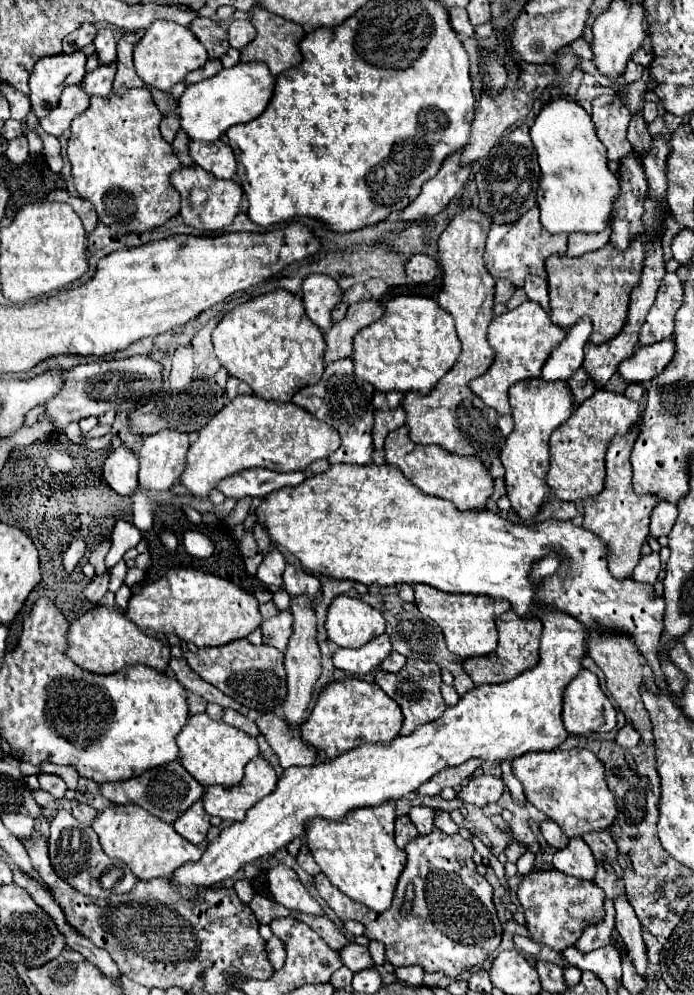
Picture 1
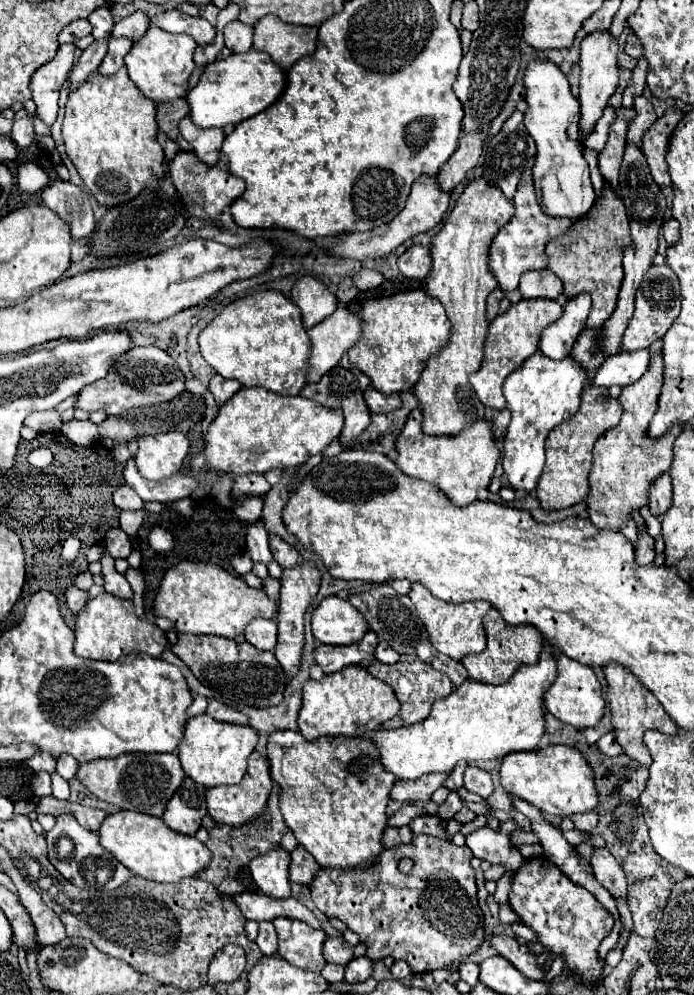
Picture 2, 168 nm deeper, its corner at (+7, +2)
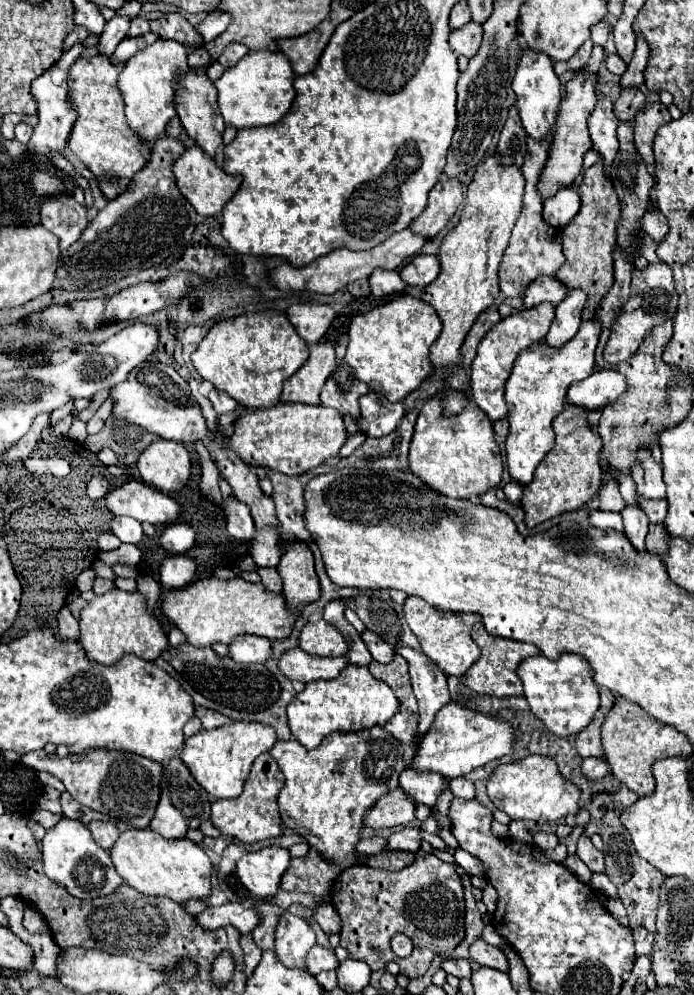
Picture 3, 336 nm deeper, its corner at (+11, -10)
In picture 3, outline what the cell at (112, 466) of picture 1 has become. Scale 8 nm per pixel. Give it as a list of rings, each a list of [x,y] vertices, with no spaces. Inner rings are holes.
[[[115,516],[113,522],[111,522],[111,530],[121,542],[127,542],[127,544],[139,544],[141,538],[143,538],[141,522],[137,522],[135,518]]]

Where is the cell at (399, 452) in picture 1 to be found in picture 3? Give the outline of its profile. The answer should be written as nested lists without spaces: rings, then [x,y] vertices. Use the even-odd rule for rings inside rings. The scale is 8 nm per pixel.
[[[439,398],[427,400],[417,416],[415,434],[411,438],[409,468],[425,482],[425,486],[439,494],[447,494],[449,498],[483,496],[499,484],[503,474],[493,422],[473,402],[467,402],[461,414],[443,418]]]

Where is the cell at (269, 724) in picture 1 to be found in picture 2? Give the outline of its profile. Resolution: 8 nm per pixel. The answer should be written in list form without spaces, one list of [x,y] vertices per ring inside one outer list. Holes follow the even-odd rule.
[[[277,730],[269,736],[267,756],[271,760],[271,778],[279,786],[283,820],[299,844],[307,848],[323,868],[367,868],[375,860],[375,854],[383,850],[381,836],[387,826],[385,806],[389,802],[389,790],[397,780],[383,768],[379,748],[373,740],[369,736],[321,736],[309,742],[301,732]]]

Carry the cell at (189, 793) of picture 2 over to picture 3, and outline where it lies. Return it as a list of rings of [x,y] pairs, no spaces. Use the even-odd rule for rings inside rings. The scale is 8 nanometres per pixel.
[[[173,758],[171,762],[167,762],[163,770],[163,792],[161,792],[155,818],[151,820],[151,828],[157,830],[163,838],[175,840],[175,838],[183,838],[187,830],[197,830],[201,822],[209,820],[209,814],[211,814],[211,808],[209,808],[207,792],[191,778],[185,764],[179,758]]]

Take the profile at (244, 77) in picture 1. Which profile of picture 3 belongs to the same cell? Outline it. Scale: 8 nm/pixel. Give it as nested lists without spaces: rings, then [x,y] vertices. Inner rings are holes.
[[[259,50],[243,56],[241,62],[227,68],[225,74],[215,82],[215,88],[219,92],[219,110],[225,124],[241,130],[279,122],[289,112],[295,98],[293,78],[295,74],[291,70],[291,64],[281,52]]]

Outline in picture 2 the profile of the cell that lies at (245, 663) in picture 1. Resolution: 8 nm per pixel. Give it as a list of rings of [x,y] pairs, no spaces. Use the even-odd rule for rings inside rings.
[[[179,634],[179,640],[175,644],[171,644],[171,650],[189,666],[189,670],[195,674],[195,678],[199,682],[203,682],[207,688],[211,688],[215,692],[217,700],[225,702],[231,708],[237,708],[237,706],[271,708],[271,706],[279,706],[283,702],[283,692],[287,688],[287,674],[281,668],[281,664],[277,662],[273,652],[255,650],[255,646],[251,646],[247,642],[237,644],[235,640],[221,638],[221,636],[195,636],[195,634]]]

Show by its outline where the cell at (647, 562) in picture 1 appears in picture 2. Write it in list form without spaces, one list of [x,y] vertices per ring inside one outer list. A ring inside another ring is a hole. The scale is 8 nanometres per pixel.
[[[647,526],[637,528],[637,546],[635,546],[635,556],[639,564],[647,564],[655,558],[655,540],[649,536]]]

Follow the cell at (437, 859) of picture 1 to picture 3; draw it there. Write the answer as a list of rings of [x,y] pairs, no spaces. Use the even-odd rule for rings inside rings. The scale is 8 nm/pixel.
[[[419,850],[415,854],[415,862],[399,872],[387,872],[383,868],[371,868],[367,864],[357,864],[339,874],[331,888],[331,904],[341,914],[341,946],[349,952],[353,960],[363,960],[371,970],[385,968],[387,962],[397,962],[401,966],[401,974],[407,978],[421,978],[435,956],[449,954],[455,950],[465,938],[465,898],[461,876],[457,874],[455,864],[447,864],[439,860],[435,854],[427,854]],[[393,934],[405,934],[413,940],[413,952],[407,958],[397,958],[389,946]]]

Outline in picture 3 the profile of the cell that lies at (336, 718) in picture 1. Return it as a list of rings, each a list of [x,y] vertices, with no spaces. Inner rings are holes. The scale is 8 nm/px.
[[[349,664],[333,680],[315,680],[305,686],[287,706],[291,734],[305,746],[317,748],[331,732],[359,732],[371,726],[385,726],[397,712],[397,698],[393,690],[371,676],[363,666]]]

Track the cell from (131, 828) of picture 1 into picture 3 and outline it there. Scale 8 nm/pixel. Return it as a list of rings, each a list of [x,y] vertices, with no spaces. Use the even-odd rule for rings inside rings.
[[[131,828],[121,832],[115,846],[109,850],[117,874],[135,890],[147,896],[167,896],[175,902],[187,902],[193,898],[205,898],[211,892],[211,870],[213,864],[205,850],[197,848],[187,838],[167,840],[161,834],[155,834],[151,828]]]

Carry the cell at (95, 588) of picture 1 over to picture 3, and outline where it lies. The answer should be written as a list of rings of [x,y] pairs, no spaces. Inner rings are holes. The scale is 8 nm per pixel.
[[[63,606],[57,614],[57,626],[59,626],[59,634],[71,640],[79,638],[79,622],[77,618],[71,614],[69,606]]]

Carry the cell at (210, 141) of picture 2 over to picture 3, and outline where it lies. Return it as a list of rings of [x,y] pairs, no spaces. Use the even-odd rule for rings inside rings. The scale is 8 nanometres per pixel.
[[[189,68],[189,72],[183,76],[183,80],[179,82],[177,88],[177,98],[175,98],[175,108],[177,108],[177,116],[181,120],[181,126],[185,128],[185,132],[189,134],[189,138],[207,154],[207,156],[215,156],[215,150],[223,144],[223,118],[219,114],[217,108],[217,90],[213,86],[213,82],[205,76],[205,72],[195,72]]]

